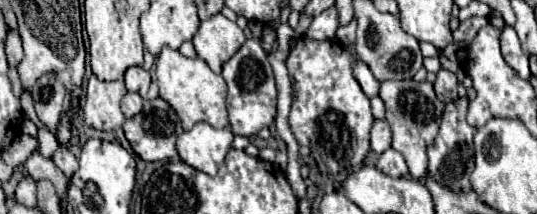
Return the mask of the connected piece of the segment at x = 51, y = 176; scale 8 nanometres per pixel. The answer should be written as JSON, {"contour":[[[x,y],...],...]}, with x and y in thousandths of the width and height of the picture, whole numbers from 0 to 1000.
{"contour":[[[67,692],[63,701],[63,720],[48,748],[48,794],[52,794],[52,813],[63,832],[63,841],[93,841],[97,860],[101,860],[101,879],[104,879],[104,897],[108,897],[108,916],[112,925],[119,925],[123,916],[123,869],[127,869],[127,832],[101,776],[101,757],[97,748],[89,748],[89,738],[82,738],[78,720],[74,720],[74,701]]]}

